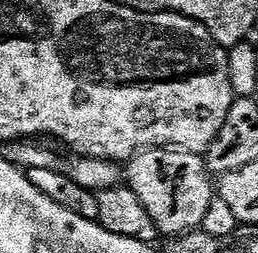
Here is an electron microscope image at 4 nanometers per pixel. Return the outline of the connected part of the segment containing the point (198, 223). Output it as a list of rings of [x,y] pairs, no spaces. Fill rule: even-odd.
[[[144,148],[135,153],[125,164],[125,184],[141,198],[141,206],[149,210],[149,218],[153,218],[160,237],[186,236],[189,232],[202,229],[205,214],[210,203],[217,197],[217,188],[213,183],[212,173],[207,171],[207,161],[200,153],[185,152],[178,148]]]

